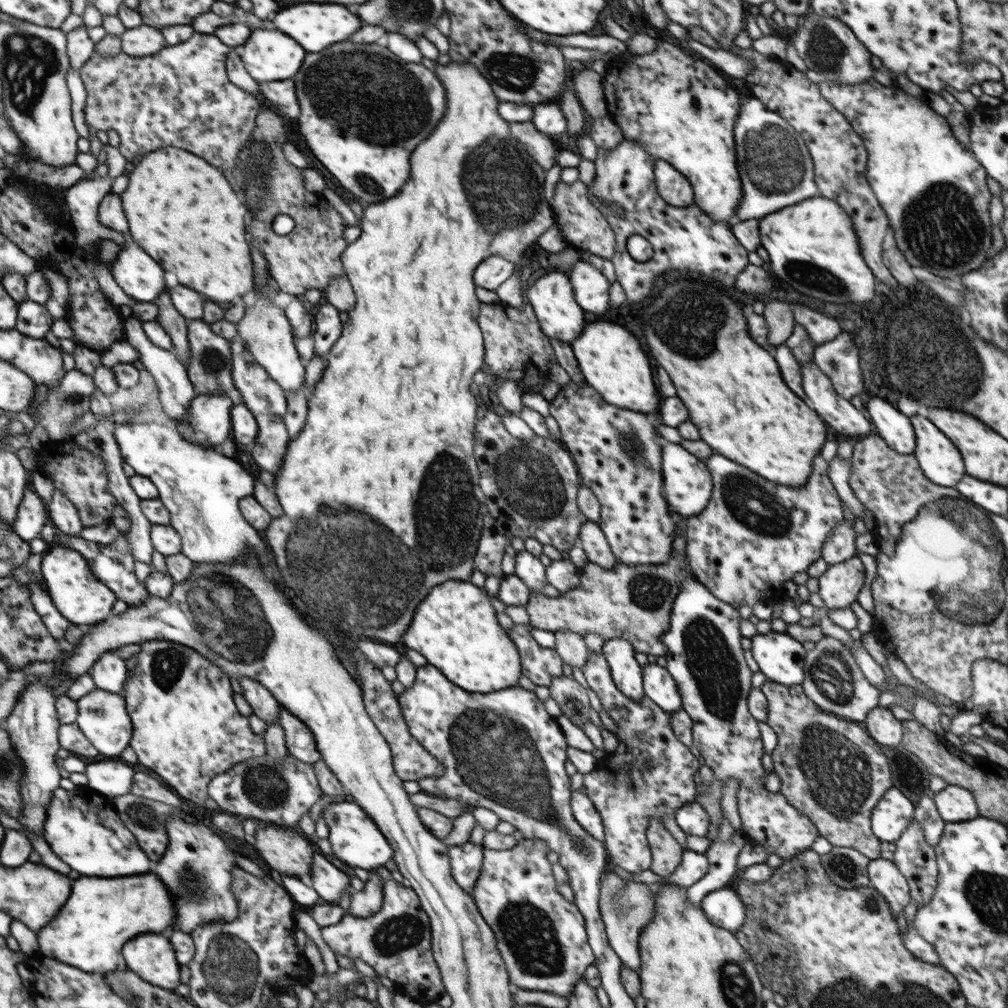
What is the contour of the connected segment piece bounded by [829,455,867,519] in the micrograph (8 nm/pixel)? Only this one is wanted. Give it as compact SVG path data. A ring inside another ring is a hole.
M838 455L829 463L829 479L833 487L836 489L840 500L848 506L852 514L857 518L864 516L864 511L867 509L849 485L849 478L851 473L851 460L844 461Z

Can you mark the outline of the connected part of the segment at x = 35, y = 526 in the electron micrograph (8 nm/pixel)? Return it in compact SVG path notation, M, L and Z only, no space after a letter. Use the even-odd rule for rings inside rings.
M31 487L25 490L24 500L21 501L12 529L26 541L40 538L40 530L46 524L46 510L42 501Z

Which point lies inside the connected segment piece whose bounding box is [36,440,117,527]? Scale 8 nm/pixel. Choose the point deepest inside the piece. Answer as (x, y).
(79, 474)

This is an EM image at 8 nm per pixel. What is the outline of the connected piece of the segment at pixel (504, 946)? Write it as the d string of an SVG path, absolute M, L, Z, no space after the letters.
M541 838L533 839L520 839L512 848L508 850L492 850L491 848L483 848L483 865L481 871L473 888L472 898L475 900L478 911L484 917L484 920L488 923L488 926L494 931L497 949L503 958L507 973L509 974L509 980L512 984L516 984L518 988L524 990L544 991L547 993L557 994L559 997L566 997L568 1000L572 998L575 986L583 976L584 971L588 966L592 965L595 961L595 954L589 945L587 932L585 929L585 918L582 913L579 912L573 902L568 899L564 899L558 892L557 882L555 881L552 865L546 857L546 853L549 851L549 846L546 841Z

